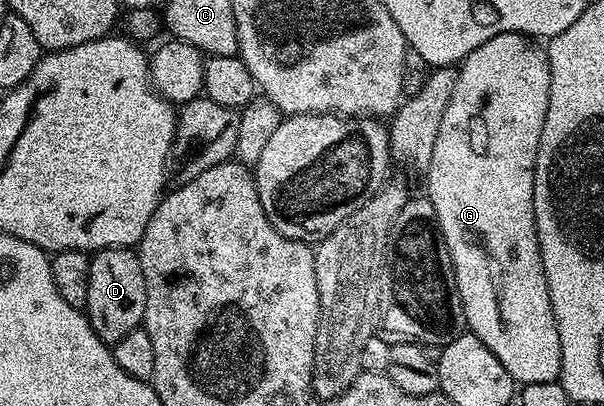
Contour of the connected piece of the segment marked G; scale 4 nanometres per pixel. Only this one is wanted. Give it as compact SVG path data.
M506 32L489 38L489 42L477 46L477 50L473 50L462 60L457 68L457 86L453 86L453 98L449 98L449 106L445 106L445 114L441 118L441 130L437 130L437 142L433 142L433 158L425 173L425 179L427 179L425 195L433 202L433 210L437 210L437 222L453 262L455 281L457 290L461 294L467 328L474 336L481 338L481 342L485 342L489 350L493 350L497 362L501 362L501 366L505 366L505 370L509 370L509 374L520 385L553 382L558 380L561 370L561 338L557 338L557 322L553 318L553 306L549 298L549 286L545 282L543 273L541 250L537 242L533 214L535 159L541 142L541 130L545 126L545 114L549 110L549 82L551 81L547 53L535 44L538 43L521 32Z

